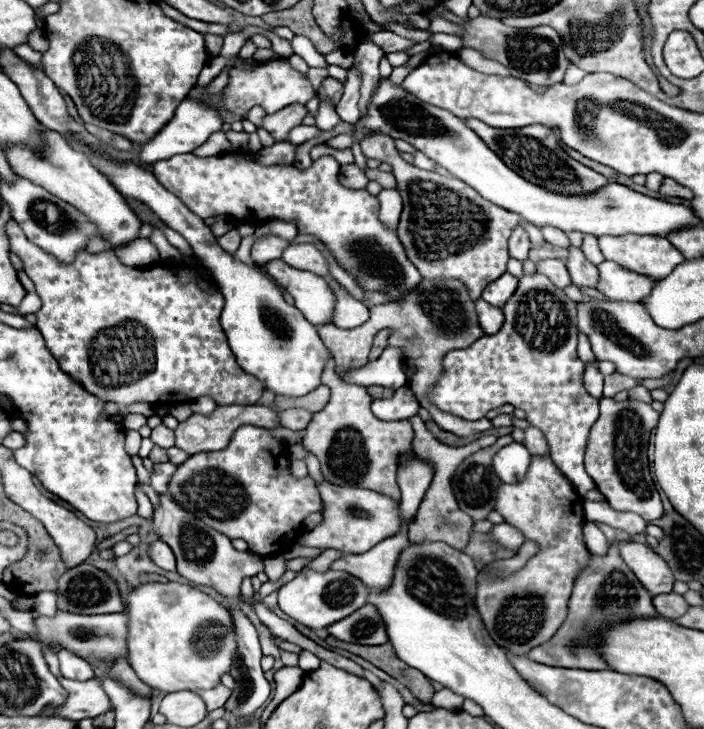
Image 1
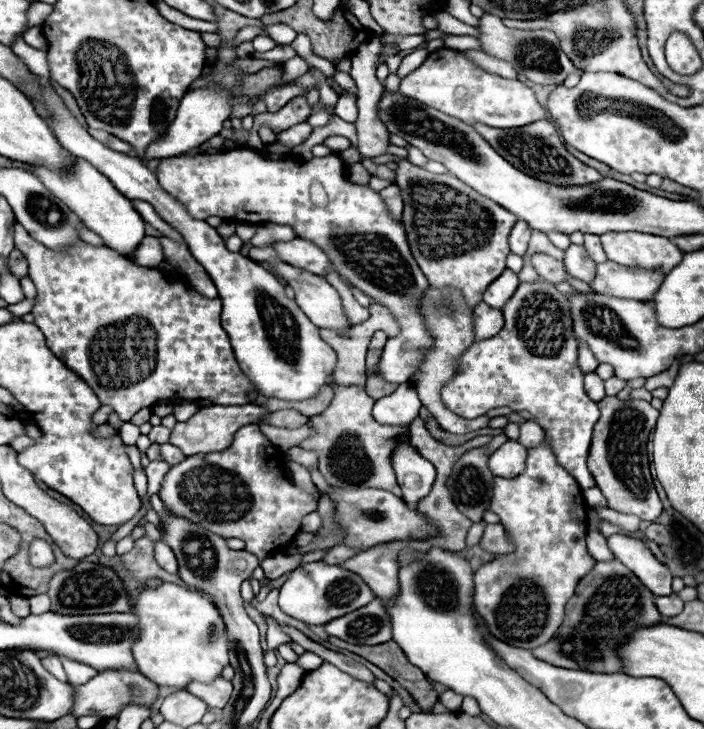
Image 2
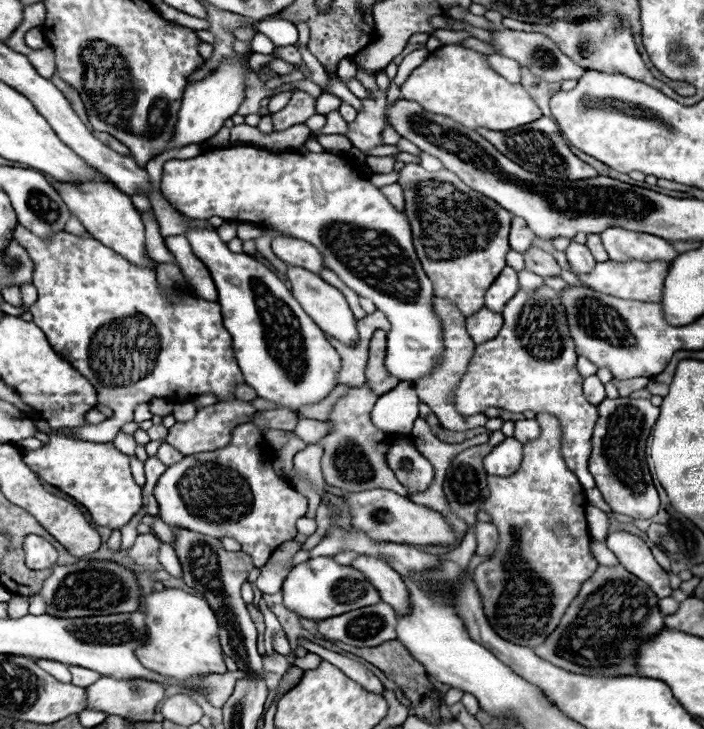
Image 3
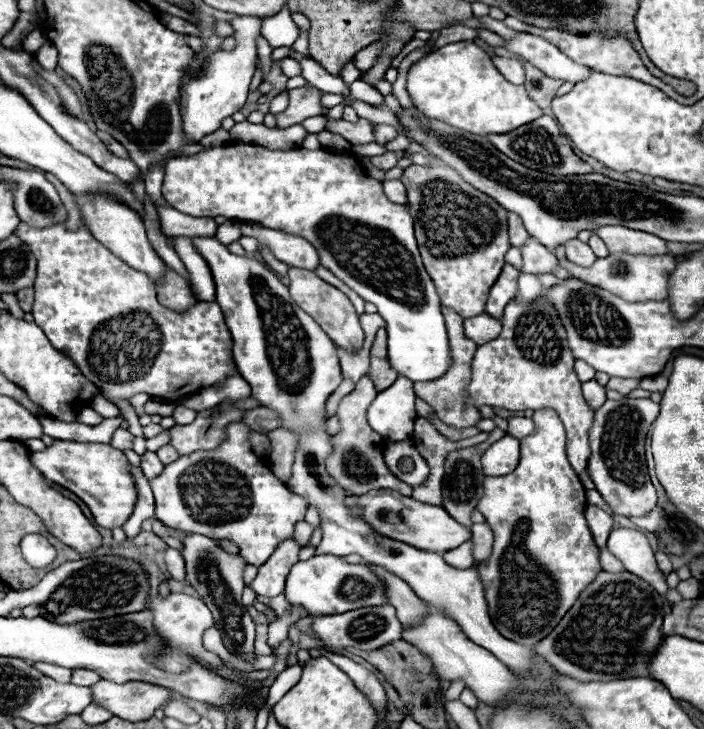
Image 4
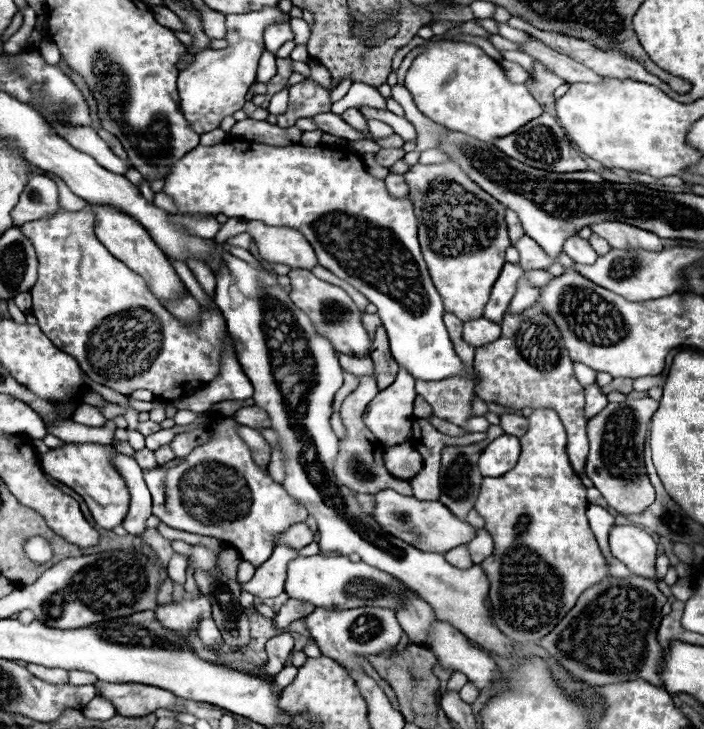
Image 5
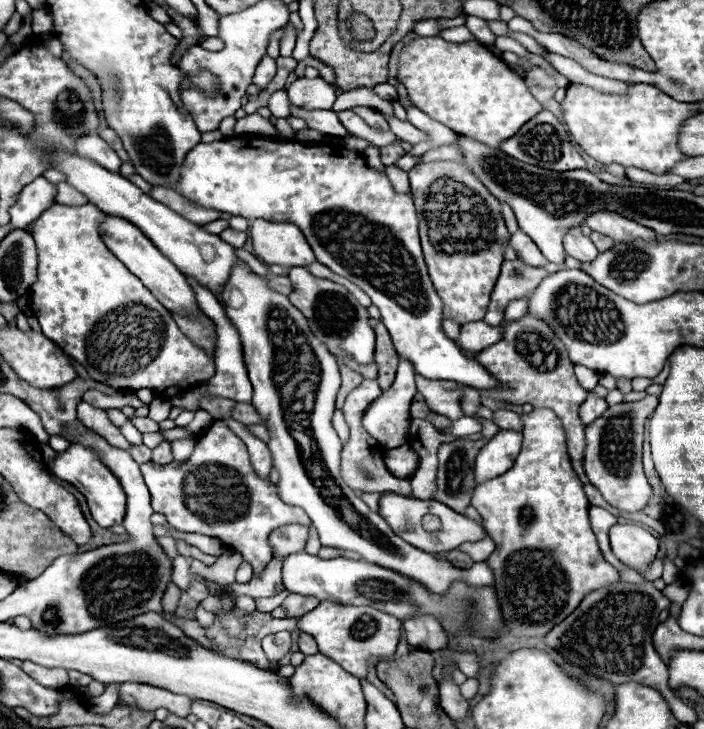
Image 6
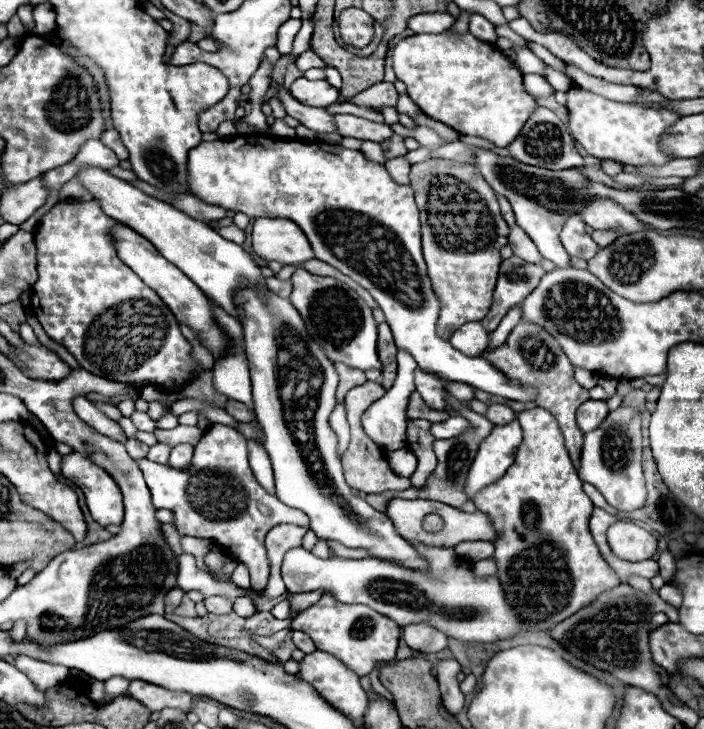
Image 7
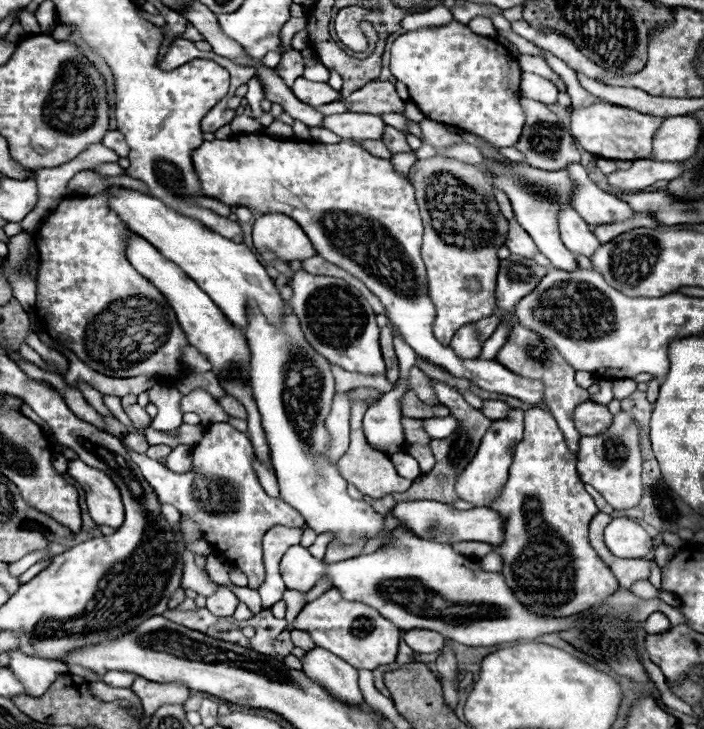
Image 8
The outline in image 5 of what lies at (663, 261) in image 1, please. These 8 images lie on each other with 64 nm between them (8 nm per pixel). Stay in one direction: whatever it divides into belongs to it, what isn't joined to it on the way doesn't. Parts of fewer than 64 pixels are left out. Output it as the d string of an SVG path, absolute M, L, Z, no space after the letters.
M624 222L592 224L592 232L608 240L612 248L620 248L620 250L642 248L642 250L652 250L652 252L662 250L662 240L656 234L642 230L642 228L632 228Z

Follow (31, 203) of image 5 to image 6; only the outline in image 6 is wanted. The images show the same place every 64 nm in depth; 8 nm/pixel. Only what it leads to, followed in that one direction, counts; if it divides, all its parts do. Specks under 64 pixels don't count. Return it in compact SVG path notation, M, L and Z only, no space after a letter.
M38 176L30 184L26 184L18 196L18 202L10 206L10 224L14 228L24 228L34 222L44 210L52 208L56 198L56 186L48 182L44 176Z

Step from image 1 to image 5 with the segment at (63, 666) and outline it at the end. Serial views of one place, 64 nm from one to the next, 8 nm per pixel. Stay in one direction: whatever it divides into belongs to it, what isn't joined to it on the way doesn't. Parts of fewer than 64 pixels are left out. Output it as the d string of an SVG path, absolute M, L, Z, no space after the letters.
M72 670L70 672L70 682L72 684L96 684L96 676L90 672L82 672L82 670Z

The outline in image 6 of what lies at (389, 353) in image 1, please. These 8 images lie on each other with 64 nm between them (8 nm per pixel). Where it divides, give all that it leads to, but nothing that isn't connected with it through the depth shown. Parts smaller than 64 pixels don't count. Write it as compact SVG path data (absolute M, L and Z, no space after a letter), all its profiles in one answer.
M234 138L198 144L186 154L180 166L180 180L172 190L200 208L220 210L250 220L262 218L268 222L296 224L304 232L320 264L352 280L372 298L372 304L380 308L382 322L392 336L398 356L408 360L416 374L428 380L462 382L476 390L496 386L496 380L492 380L476 360L464 358L458 346L442 330L442 300L430 282L420 250L418 216L412 196L394 192L386 174L368 168L356 152L330 150L328 146L272 146L272 142L262 138Z

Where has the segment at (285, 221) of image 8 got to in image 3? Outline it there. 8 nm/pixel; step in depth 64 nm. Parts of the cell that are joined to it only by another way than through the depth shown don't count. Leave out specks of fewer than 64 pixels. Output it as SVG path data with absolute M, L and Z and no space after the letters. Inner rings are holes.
M250 224L238 226L238 238L242 238L242 240L252 240L252 238L258 238L260 234L262 234L262 228L256 228L256 226L250 226ZM274 238L272 252L288 266L300 266L314 274L324 268L324 256L312 244L298 238Z

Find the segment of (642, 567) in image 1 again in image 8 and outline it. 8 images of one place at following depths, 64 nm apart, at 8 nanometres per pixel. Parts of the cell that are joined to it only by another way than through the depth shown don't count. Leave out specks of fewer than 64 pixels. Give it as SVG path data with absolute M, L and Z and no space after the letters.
M614 518L604 532L608 550L618 558L644 558L654 544L648 532L630 518Z

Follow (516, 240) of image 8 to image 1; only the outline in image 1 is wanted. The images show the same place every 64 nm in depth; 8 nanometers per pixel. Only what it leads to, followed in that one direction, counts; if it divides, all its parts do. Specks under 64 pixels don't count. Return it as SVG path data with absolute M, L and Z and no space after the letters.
M542 260L538 262L538 272L544 272L558 288L566 288L570 282L570 274L566 268L566 262L562 260Z

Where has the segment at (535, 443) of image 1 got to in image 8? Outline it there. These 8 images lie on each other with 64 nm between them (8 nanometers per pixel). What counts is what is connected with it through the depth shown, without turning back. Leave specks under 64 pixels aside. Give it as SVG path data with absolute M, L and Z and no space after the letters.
M486 400L482 406L482 412L490 420L504 420L504 418L508 418L510 406L506 402L500 402L500 400Z

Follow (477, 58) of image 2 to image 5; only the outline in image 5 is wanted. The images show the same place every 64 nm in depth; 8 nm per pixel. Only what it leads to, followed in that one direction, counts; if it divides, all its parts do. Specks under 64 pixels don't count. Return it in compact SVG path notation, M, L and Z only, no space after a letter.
M502 60L500 66L502 66L502 70L506 72L506 76L508 76L510 82L514 82L514 84L524 84L524 82L528 80L528 72L526 72L522 66L518 66L518 64L514 64L514 62L508 62L508 60Z

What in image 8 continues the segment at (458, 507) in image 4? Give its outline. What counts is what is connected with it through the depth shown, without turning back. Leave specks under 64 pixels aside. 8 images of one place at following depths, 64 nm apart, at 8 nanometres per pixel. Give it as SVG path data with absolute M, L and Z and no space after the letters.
M432 380L432 382L434 382L434 388L436 388L436 394L438 394L438 400L446 408L450 408L450 414L458 418L460 426L458 426L458 430L452 436L448 436L444 440L432 440L430 442L430 448L432 448L434 458L436 458L436 464L426 476L422 476L420 482L414 482L408 488L408 492L392 492L392 494L388 494L384 498L372 498L372 508L376 512L380 512L380 514L388 514L394 508L394 504L400 502L400 500L436 500L436 502L446 502L446 504L454 504L456 500L460 500L458 494L456 494L456 476L470 464L472 456L476 454L476 450L480 446L482 436L486 434L486 430L492 424L492 420L488 420L480 410L476 410L470 404L466 404L466 400L456 390L448 388L442 382L436 382L436 380Z

